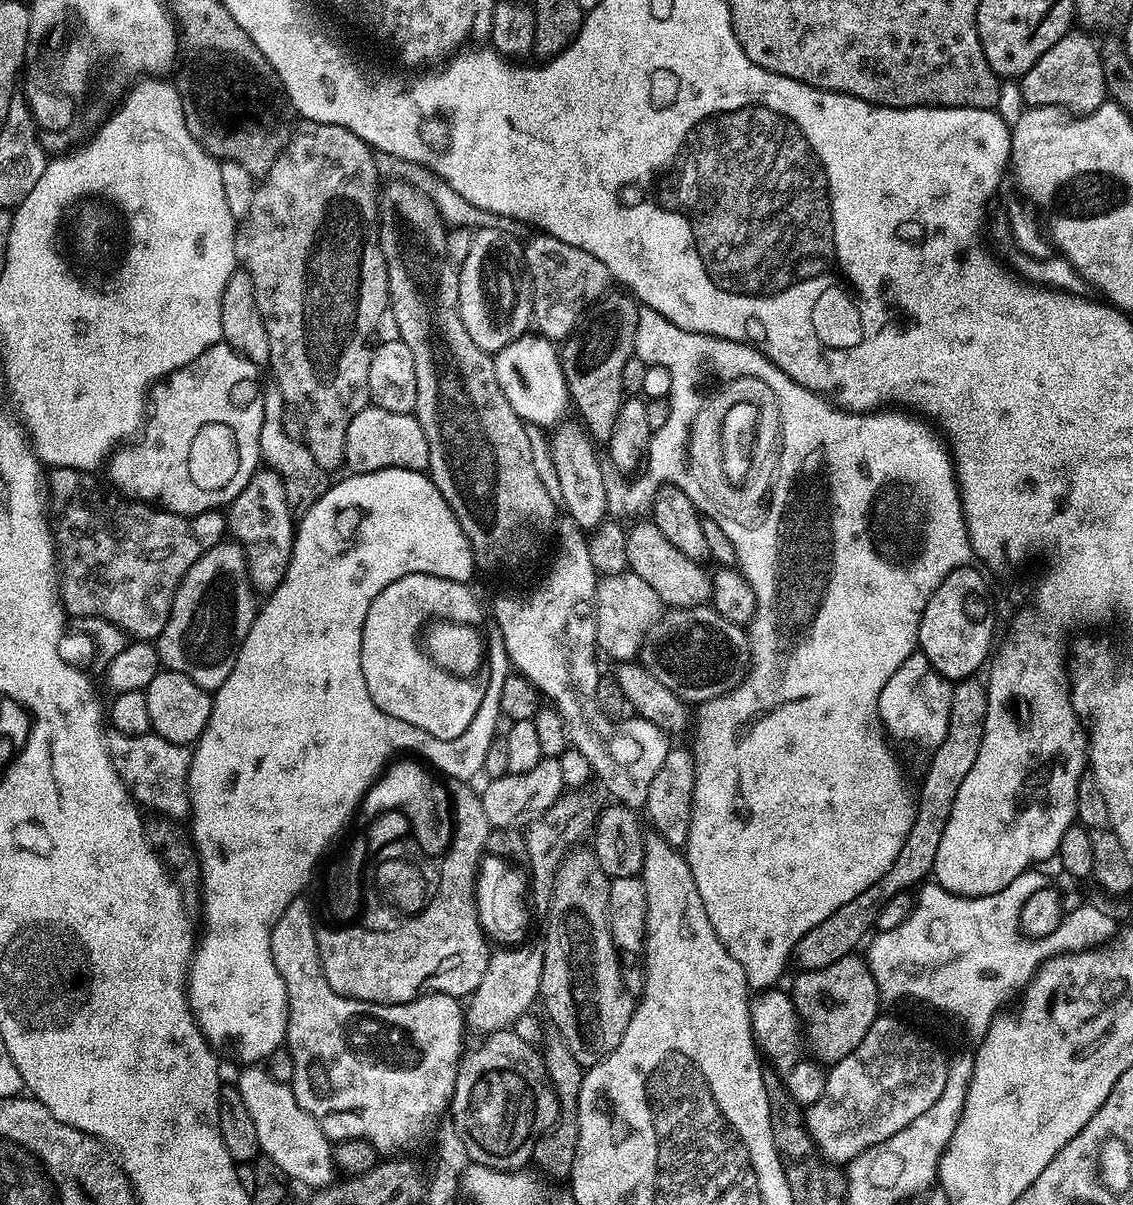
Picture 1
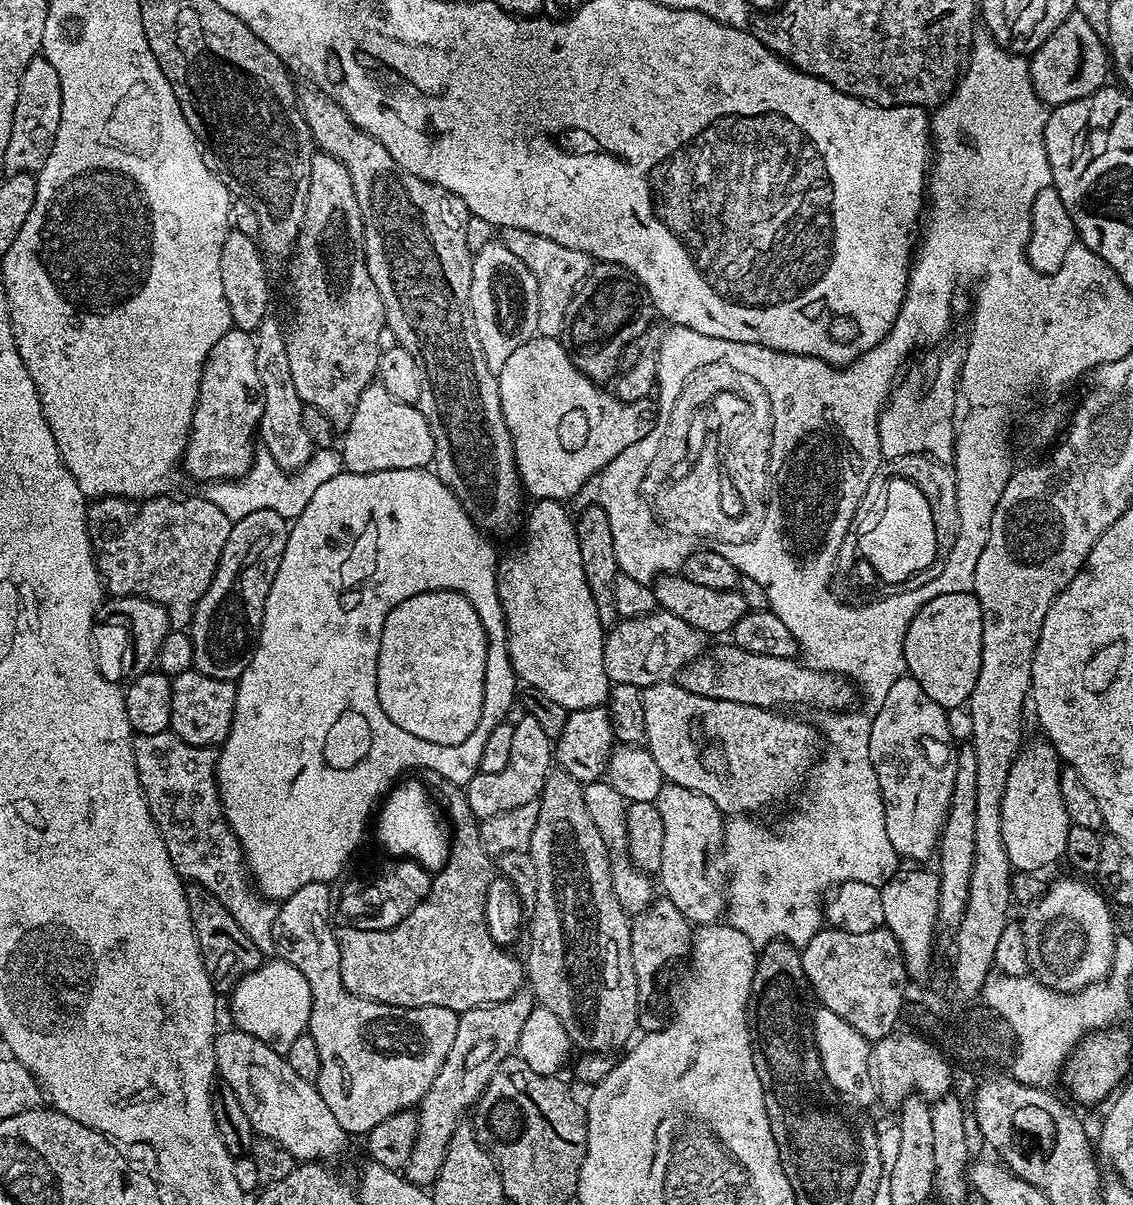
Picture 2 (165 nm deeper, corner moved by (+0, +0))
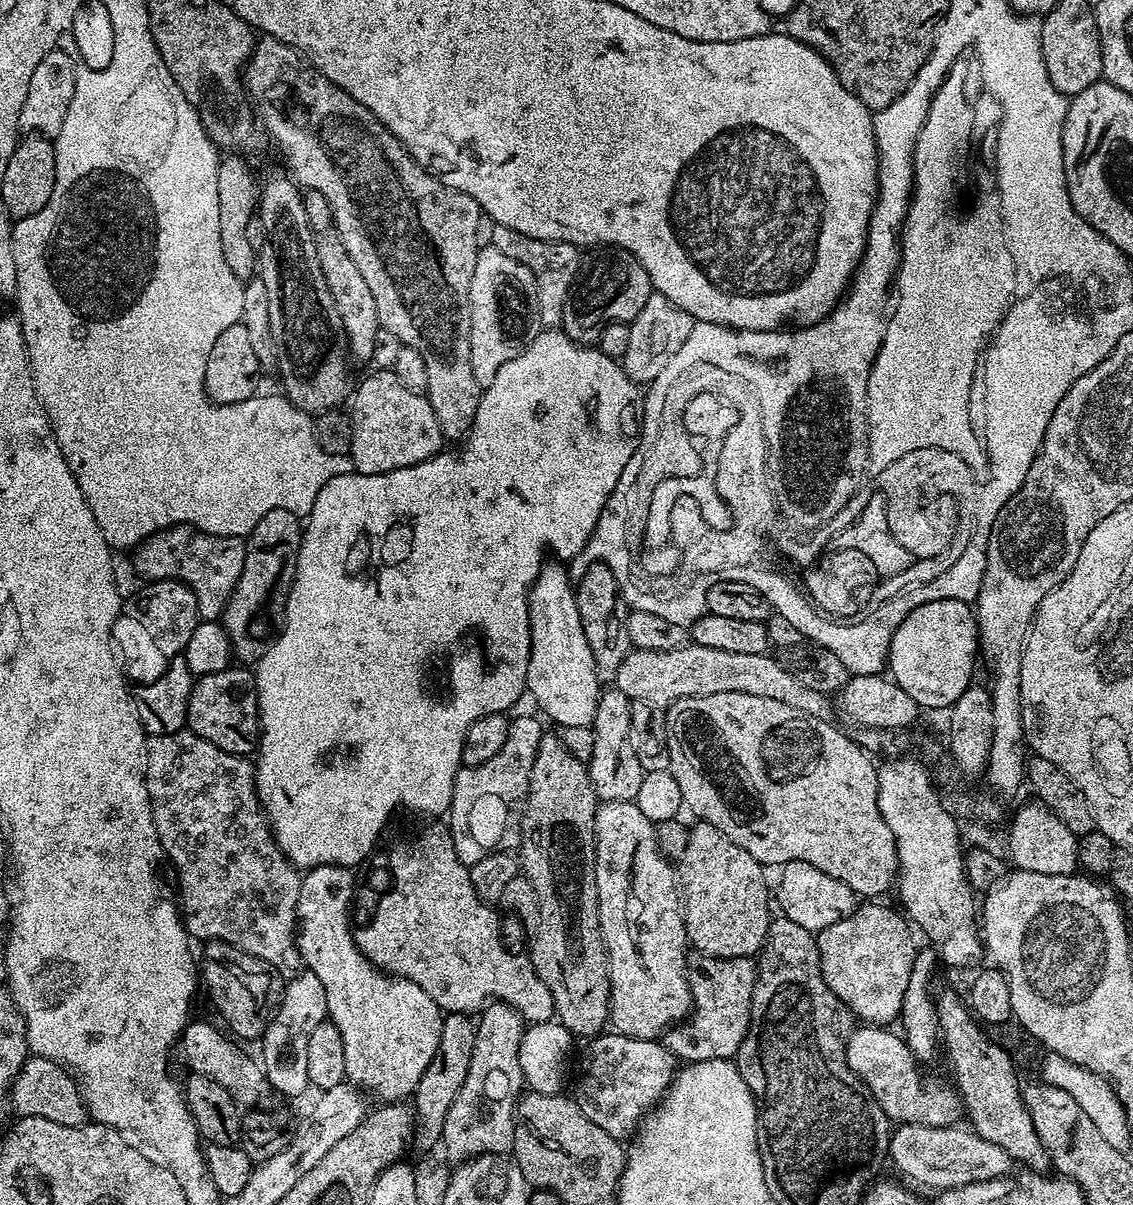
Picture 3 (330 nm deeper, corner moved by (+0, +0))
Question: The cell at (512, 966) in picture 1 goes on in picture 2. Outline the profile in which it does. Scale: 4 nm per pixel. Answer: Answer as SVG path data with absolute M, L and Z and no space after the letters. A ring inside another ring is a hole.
M521 990L509 1000L485 1004L483 1008L471 1008L459 1013L460 1021L458 1034L454 1034L454 1046L450 1046L450 1054L446 1054L442 1070L434 1078L418 1108L420 1133L414 1150L402 1169L404 1179L421 1186L435 1185L442 1170L442 1162L446 1162L450 1138L465 1119L464 1111L475 1100L477 1103L483 1097L494 1070L498 1070L500 1063L517 1051L523 1027L533 1009L534 997L531 991Z

